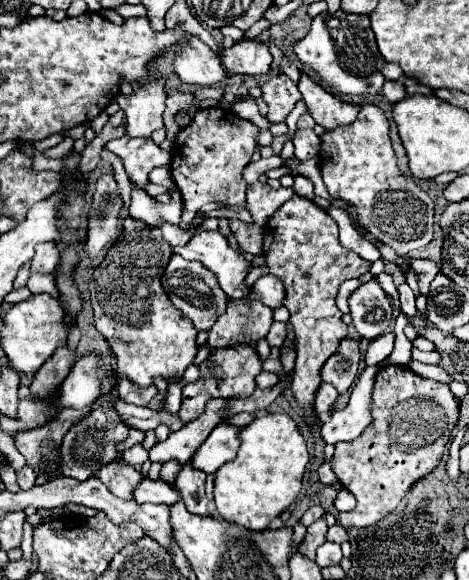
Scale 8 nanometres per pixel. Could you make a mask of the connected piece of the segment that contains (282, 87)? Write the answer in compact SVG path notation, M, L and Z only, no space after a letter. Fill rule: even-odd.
M285 74L271 78L267 84L263 84L261 90L263 90L263 100L269 106L267 118L271 122L285 122L287 114L293 110L295 102L301 98L297 84Z

